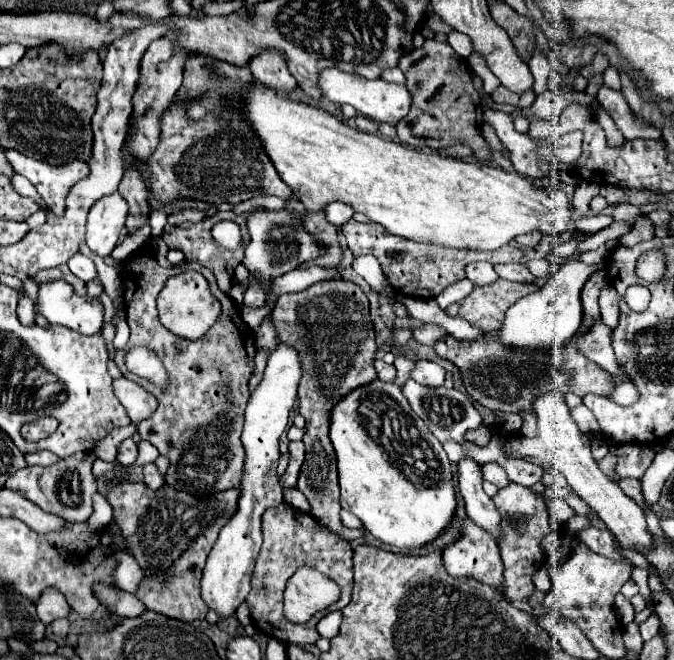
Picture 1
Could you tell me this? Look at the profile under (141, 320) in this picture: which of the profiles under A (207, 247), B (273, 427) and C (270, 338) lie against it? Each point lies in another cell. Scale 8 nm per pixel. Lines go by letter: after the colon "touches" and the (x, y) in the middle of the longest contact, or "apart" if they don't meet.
A: touches (212, 274)
B: touches (241, 438)
C: touches (253, 341)

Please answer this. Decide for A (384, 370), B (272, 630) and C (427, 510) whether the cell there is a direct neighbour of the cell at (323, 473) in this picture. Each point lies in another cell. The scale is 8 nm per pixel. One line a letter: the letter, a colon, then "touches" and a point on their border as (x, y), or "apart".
A: touches (374, 369)
B: touches (320, 523)
C: touches (331, 440)

